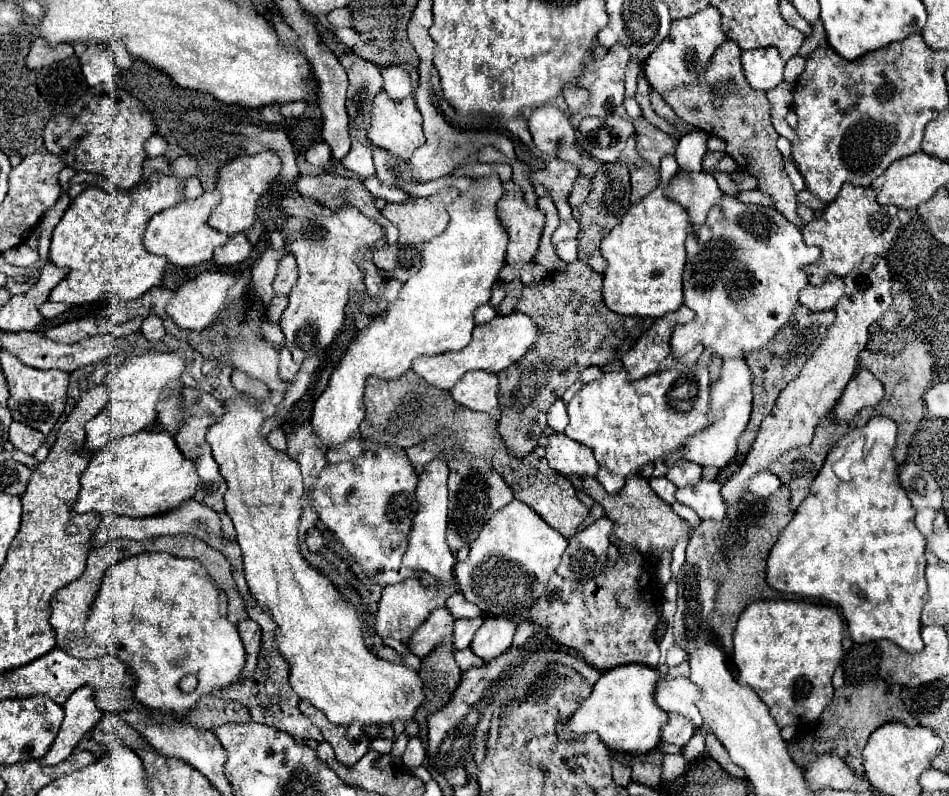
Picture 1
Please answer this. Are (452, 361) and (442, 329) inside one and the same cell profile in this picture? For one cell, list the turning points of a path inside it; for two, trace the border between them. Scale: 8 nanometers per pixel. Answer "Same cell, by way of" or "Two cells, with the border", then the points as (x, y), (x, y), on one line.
Two cells, with the border (412, 369), (412, 364), (419, 357), (439, 356), (440, 354), (445, 354), (446, 352), (457, 352), (463, 350), (471, 342), (471, 337), (475, 325)

